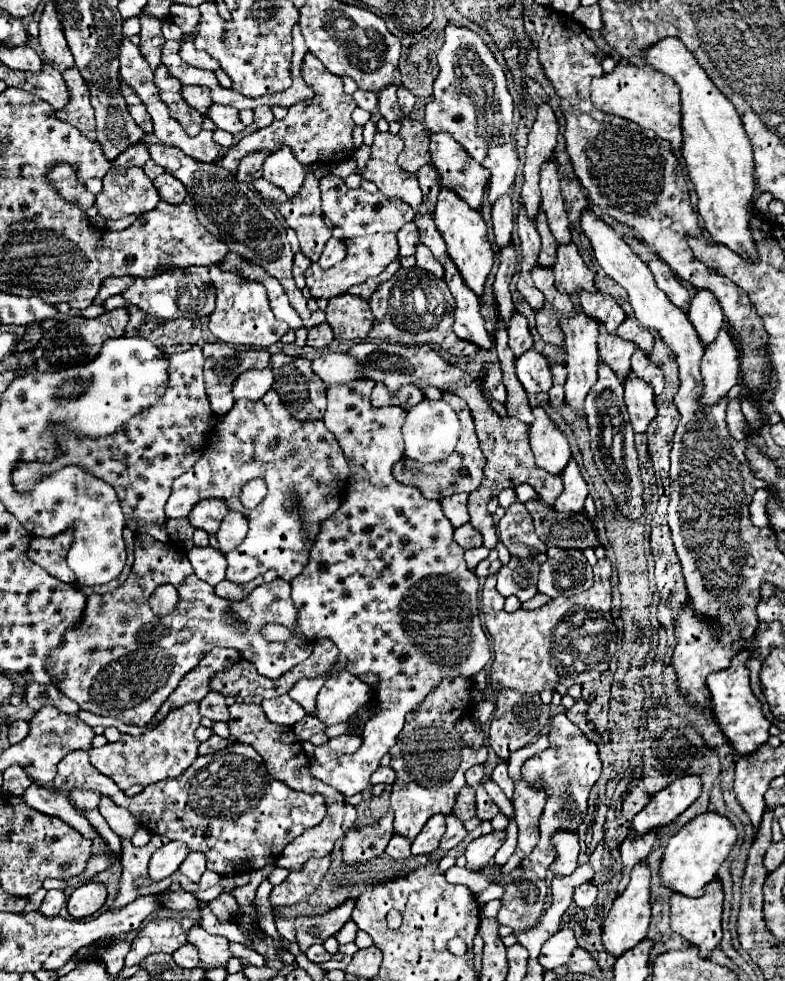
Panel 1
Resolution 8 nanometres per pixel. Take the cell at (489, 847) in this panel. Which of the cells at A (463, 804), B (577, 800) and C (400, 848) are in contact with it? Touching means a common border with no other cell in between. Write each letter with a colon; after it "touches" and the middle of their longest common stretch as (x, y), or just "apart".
A: apart
B: apart
C: apart

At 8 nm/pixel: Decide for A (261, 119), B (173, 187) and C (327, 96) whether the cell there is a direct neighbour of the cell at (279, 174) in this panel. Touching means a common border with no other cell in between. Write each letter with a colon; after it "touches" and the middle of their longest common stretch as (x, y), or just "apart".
A: apart
B: apart
C: touches (297, 158)

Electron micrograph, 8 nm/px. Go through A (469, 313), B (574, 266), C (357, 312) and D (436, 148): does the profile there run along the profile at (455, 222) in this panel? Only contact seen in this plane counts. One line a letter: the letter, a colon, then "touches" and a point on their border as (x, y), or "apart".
A: touches (468, 285)
B: apart
C: apart
D: touches (460, 197)

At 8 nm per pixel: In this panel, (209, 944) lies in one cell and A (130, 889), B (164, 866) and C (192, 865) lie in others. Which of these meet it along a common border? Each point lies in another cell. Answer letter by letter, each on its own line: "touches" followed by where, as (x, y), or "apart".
A: apart
B: apart
C: apart

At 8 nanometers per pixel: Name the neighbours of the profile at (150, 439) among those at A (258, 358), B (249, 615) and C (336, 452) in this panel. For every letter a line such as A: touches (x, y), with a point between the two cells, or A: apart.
A: touches (204, 381)
B: touches (153, 537)
C: touches (181, 474)

